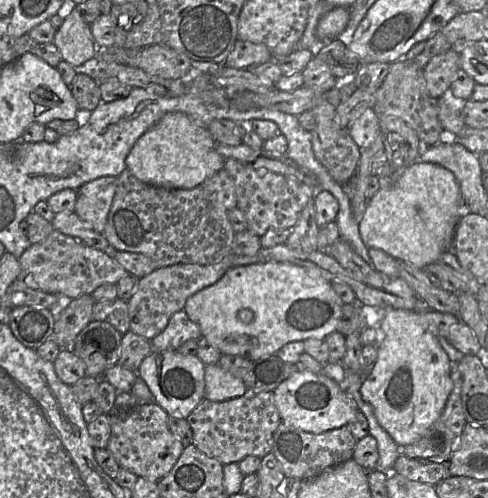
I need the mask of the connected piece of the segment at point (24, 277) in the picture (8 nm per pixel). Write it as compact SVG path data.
M54 230L45 240L32 244L19 258L21 273L18 279L32 288L48 294L64 295L75 299L82 295L92 295L103 284L116 284L129 273L113 257L103 251L89 247L83 242Z

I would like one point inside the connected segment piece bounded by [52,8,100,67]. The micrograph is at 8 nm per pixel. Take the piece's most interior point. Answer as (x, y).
(73, 38)

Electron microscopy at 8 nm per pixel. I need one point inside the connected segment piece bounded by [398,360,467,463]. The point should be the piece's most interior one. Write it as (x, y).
(436, 445)

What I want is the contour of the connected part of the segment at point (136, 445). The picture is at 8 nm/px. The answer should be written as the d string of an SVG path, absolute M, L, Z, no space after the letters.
M155 402L139 404L133 409L114 410L108 415L111 435L106 449L121 468L152 481L159 481L171 471L185 447L170 431L169 415L161 406Z

